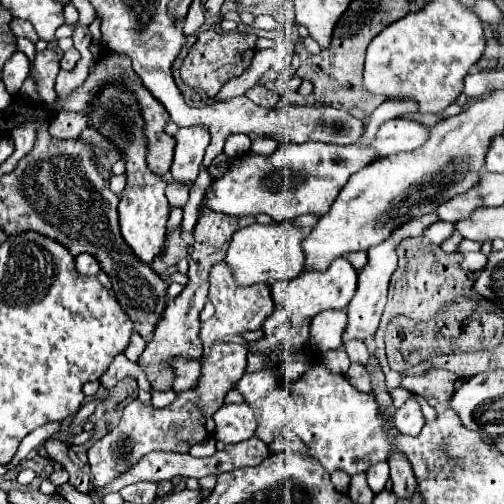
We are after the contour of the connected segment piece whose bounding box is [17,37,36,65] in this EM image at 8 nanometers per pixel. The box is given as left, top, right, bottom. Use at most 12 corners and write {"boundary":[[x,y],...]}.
{"boundary":[[18,37],[18,50],[25,53],[30,63],[34,63],[35,44],[27,38]]}

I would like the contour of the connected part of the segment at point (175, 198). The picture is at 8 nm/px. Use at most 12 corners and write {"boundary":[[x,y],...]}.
{"boundary":[[188,183],[167,185],[172,207],[183,209],[189,198]]}

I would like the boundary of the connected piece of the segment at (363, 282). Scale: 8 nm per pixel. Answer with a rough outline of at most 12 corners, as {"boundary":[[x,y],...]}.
{"boundary":[[432,215],[412,217],[368,249],[348,305],[348,337],[372,337],[398,265],[396,247],[420,237]]}

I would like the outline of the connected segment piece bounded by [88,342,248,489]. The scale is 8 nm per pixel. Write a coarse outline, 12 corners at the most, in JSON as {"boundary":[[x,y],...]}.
{"boundary":[[214,345],[196,389],[132,401],[88,449],[102,489],[150,451],[188,453],[244,375],[248,349]]}

